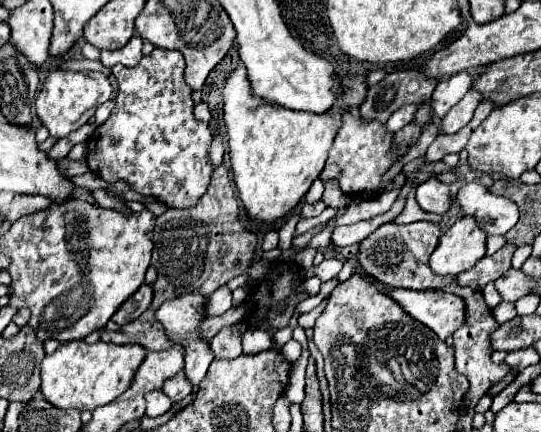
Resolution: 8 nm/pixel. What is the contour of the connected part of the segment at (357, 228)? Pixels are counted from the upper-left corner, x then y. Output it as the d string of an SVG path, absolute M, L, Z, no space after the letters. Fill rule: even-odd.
M397 197L397 201L393 203L393 207L383 213L383 215L377 215L369 221L359 221L359 223L353 223L353 225L345 225L345 227L337 227L333 229L331 233L331 243L335 247L347 247L347 245L355 245L355 243L361 243L367 235L371 235L375 229L379 229L381 225L385 223L391 223L395 221L395 217L403 211L407 199L405 197Z

